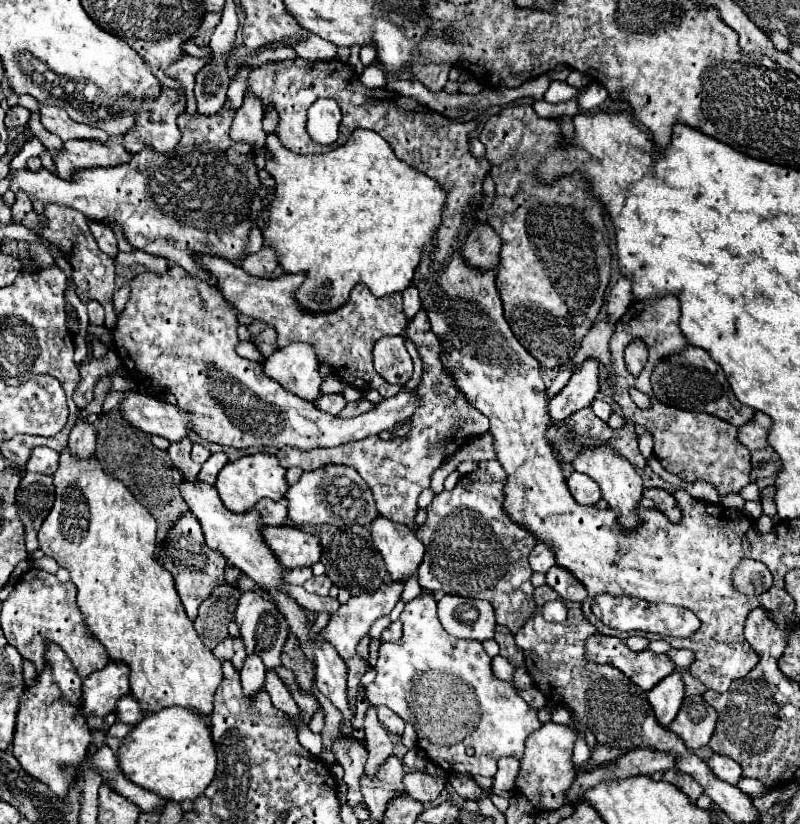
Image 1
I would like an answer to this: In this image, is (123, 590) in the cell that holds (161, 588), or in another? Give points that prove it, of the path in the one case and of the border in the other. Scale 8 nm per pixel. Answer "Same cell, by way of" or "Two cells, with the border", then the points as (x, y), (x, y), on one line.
Same cell, by way of (145, 595)

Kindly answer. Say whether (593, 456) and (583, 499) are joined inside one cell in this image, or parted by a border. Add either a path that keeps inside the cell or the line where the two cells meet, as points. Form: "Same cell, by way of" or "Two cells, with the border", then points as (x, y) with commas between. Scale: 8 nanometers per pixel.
Two cells, with the border (574, 471), (577, 471), (578, 473), (583, 473), (584, 475), (588, 475), (588, 477), (591, 477), (596, 483), (598, 483), (601, 489), (601, 498)

